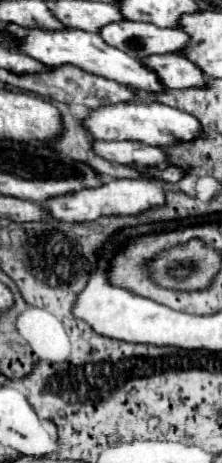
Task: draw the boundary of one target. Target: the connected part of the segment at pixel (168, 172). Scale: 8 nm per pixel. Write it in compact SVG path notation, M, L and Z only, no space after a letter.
M154 167L154 169L144 169L148 175L156 177L156 179L164 179L164 181L178 181L182 179L184 171L182 169L176 169L176 167Z

